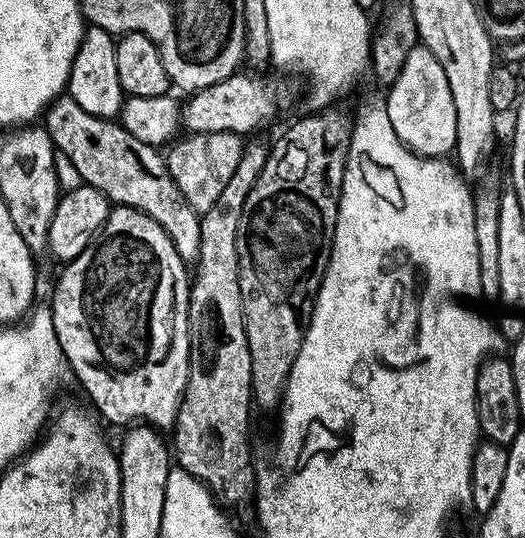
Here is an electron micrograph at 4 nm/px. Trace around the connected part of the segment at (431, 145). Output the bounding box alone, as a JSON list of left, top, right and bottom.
[383,46,456,158]

